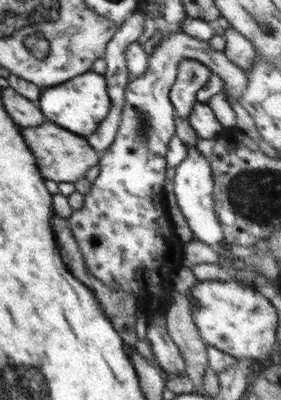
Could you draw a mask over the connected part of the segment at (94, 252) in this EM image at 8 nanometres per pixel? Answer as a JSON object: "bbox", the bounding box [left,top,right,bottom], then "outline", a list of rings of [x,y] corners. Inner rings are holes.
{"bbox":[69,31,247,376],"outline":[[[181,31],[179,33],[171,33],[171,35],[167,35],[167,38],[161,39],[159,44],[155,46],[155,49],[153,49],[153,53],[151,55],[148,55],[149,57],[149,64],[147,67],[147,70],[141,76],[138,76],[136,79],[133,78],[130,83],[126,86],[126,91],[125,91],[125,104],[123,104],[122,108],[122,115],[121,115],[121,120],[120,120],[120,125],[119,125],[119,130],[117,131],[117,136],[115,137],[115,140],[113,141],[113,144],[108,148],[108,150],[105,150],[101,155],[100,155],[100,160],[99,160],[99,167],[100,167],[100,172],[99,176],[95,179],[94,183],[92,184],[92,188],[90,192],[88,193],[88,196],[85,196],[84,198],[84,203],[81,209],[78,210],[73,210],[73,213],[71,214],[71,217],[69,217],[69,226],[71,227],[73,236],[75,237],[75,240],[77,241],[77,244],[79,245],[79,250],[81,253],[83,253],[83,259],[85,259],[85,264],[87,265],[87,268],[89,271],[91,271],[91,274],[93,276],[97,277],[97,279],[103,281],[105,285],[109,285],[109,287],[113,287],[116,289],[121,288],[123,291],[127,292],[131,296],[135,297],[136,304],[138,306],[142,306],[142,310],[146,311],[146,306],[149,303],[149,308],[159,308],[159,306],[163,306],[163,312],[151,312],[151,316],[149,316],[149,320],[147,320],[147,316],[145,314],[146,322],[147,322],[147,338],[149,339],[150,345],[151,345],[151,350],[153,351],[153,356],[155,357],[155,360],[157,363],[159,363],[159,367],[167,373],[167,375],[175,375],[175,376],[182,376],[186,375],[186,365],[185,365],[185,360],[182,356],[182,353],[179,351],[179,347],[175,342],[173,342],[173,339],[169,336],[168,330],[167,330],[167,316],[166,316],[166,307],[168,306],[168,281],[169,278],[174,274],[175,271],[179,270],[181,266],[183,265],[183,250],[179,250],[177,248],[177,235],[175,232],[171,231],[171,226],[169,226],[169,221],[170,219],[168,218],[168,215],[166,213],[166,209],[164,206],[164,182],[166,180],[166,170],[167,170],[167,163],[165,161],[165,155],[167,153],[168,149],[168,144],[169,141],[171,140],[172,136],[176,134],[176,128],[175,128],[175,113],[174,113],[174,106],[173,103],[171,102],[170,99],[170,92],[172,89],[172,86],[174,85],[174,82],[176,81],[176,76],[177,76],[177,71],[178,71],[178,66],[179,63],[183,60],[192,60],[192,61],[199,61],[201,64],[204,64],[209,68],[209,70],[213,74],[217,74],[221,80],[224,82],[224,88],[227,89],[227,98],[231,97],[237,97],[237,99],[242,98],[243,92],[245,92],[245,89],[247,89],[247,76],[246,73],[243,72],[243,69],[241,67],[233,64],[231,60],[229,60],[229,57],[223,53],[223,51],[217,51],[213,48],[211,48],[211,45],[209,45],[208,41],[202,41],[196,38],[193,38],[192,36],[189,36],[188,34],[185,34]]]}

